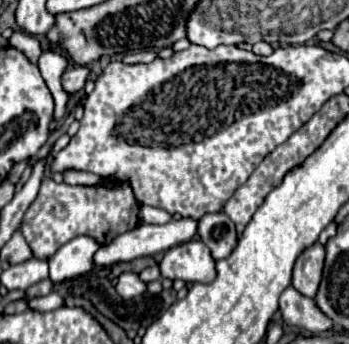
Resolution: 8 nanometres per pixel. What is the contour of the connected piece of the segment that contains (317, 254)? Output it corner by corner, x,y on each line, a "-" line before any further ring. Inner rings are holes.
315,242
313,246
305,248
295,266
293,266
293,280
291,286
295,290
299,290
303,296
313,298
317,288
319,288
319,280
323,274
323,260
325,260
325,248
323,244

